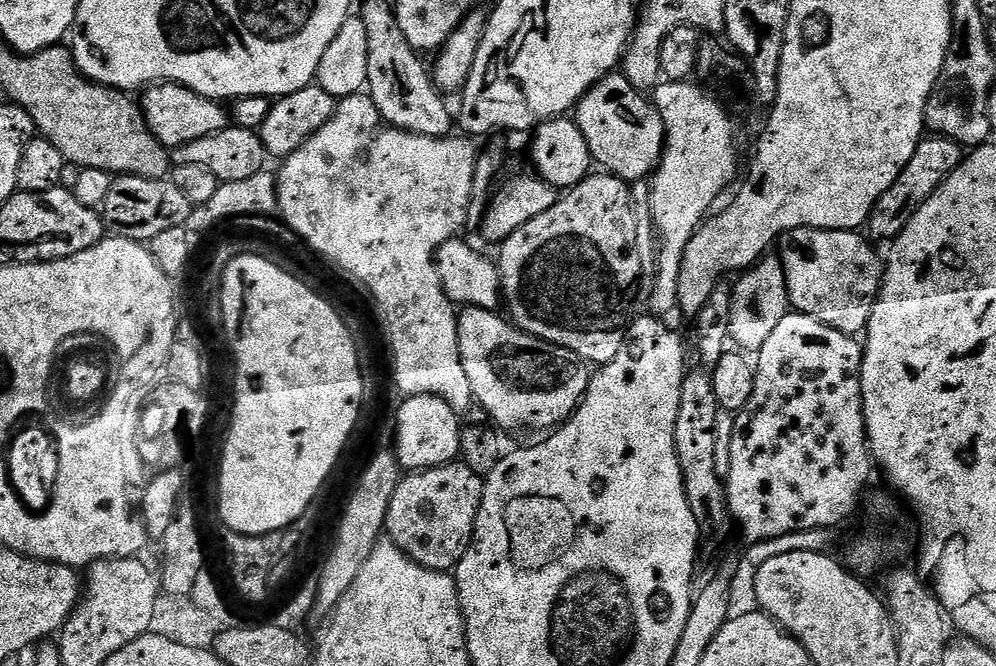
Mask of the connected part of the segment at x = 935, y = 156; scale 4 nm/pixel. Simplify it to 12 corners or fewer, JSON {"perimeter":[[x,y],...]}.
{"perimeter":[[921,139],[866,225],[891,242],[960,165],[952,140]]}

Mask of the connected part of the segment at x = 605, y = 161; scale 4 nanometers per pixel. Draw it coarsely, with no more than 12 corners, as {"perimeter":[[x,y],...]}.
{"perimeter":[[622,74],[574,109],[593,161],[625,182],[655,173],[664,123]]}

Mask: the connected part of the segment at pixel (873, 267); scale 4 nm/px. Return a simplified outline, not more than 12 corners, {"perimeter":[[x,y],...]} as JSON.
{"perimeter":[[856,230],[778,241],[789,305],[850,337],[884,279]]}

